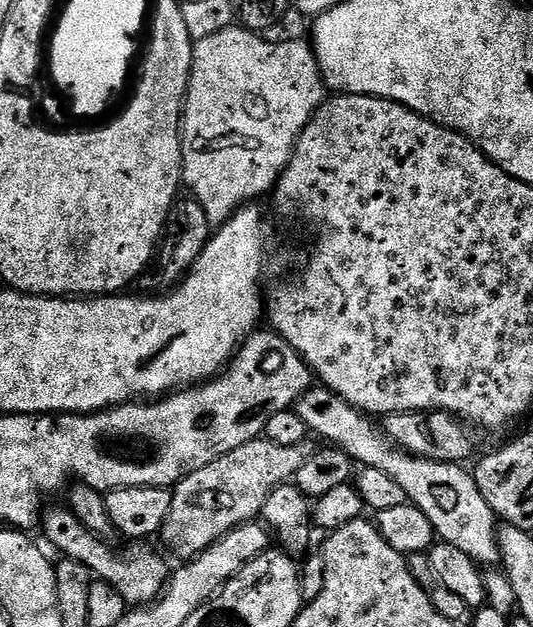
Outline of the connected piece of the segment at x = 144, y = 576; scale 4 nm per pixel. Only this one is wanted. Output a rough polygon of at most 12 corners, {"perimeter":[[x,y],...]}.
{"perimeter":[[68,508],[44,514],[45,537],[106,581],[126,606],[160,598],[170,566],[145,543],[116,553]]}

